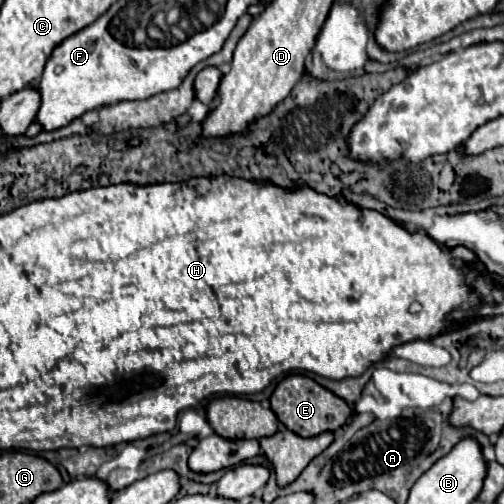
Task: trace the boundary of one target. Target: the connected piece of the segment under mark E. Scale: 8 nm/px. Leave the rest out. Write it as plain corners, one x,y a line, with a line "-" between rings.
290,374
286,376
274,390
272,398
270,398
272,410
278,416
278,420
292,432
296,432
302,438
312,438
318,436
322,432
336,432
340,430
348,416
350,416
350,406
334,396
330,390
322,388
318,382
314,382
308,376
302,374

